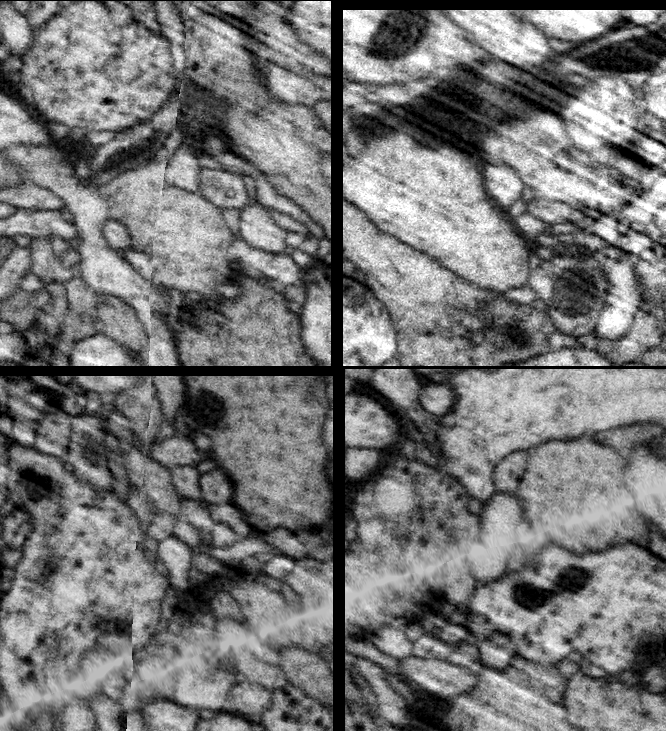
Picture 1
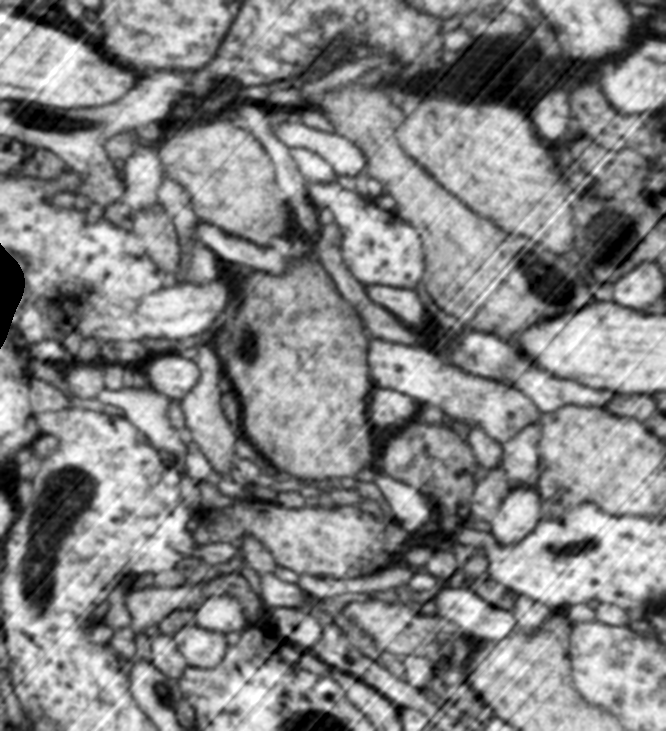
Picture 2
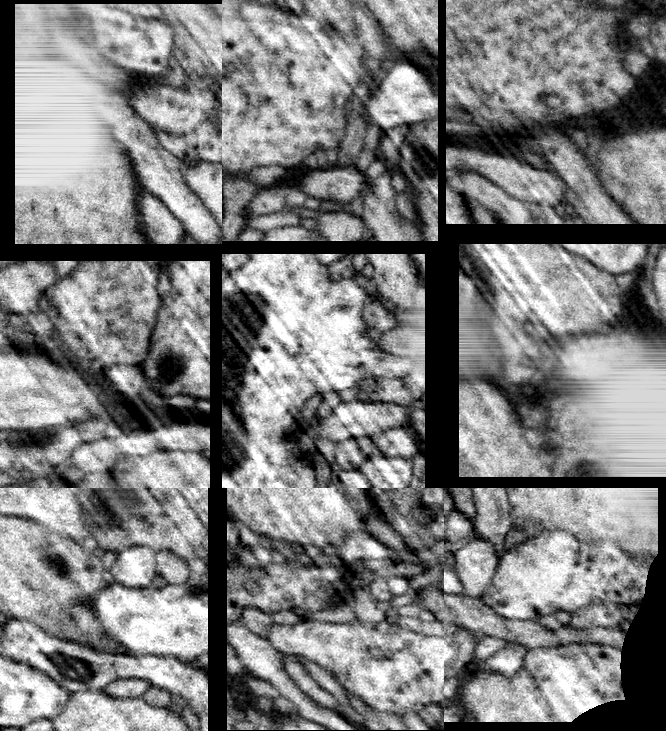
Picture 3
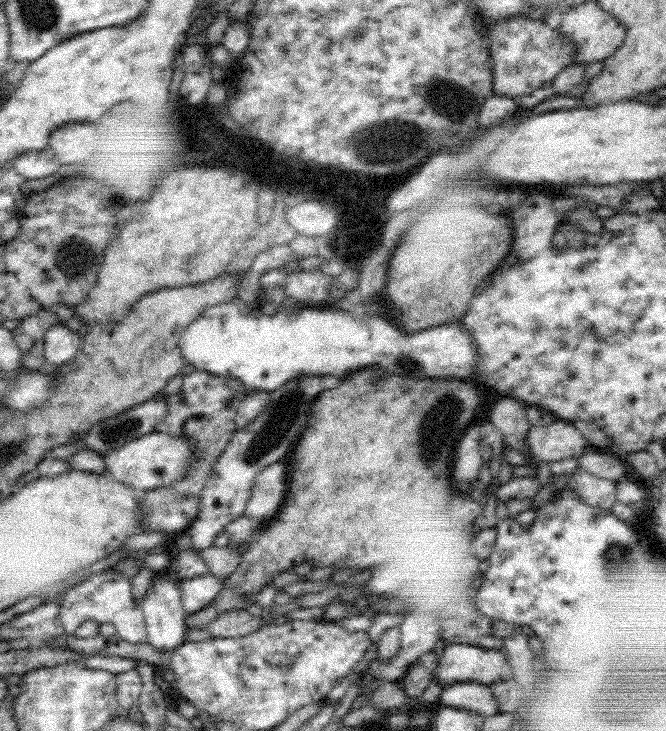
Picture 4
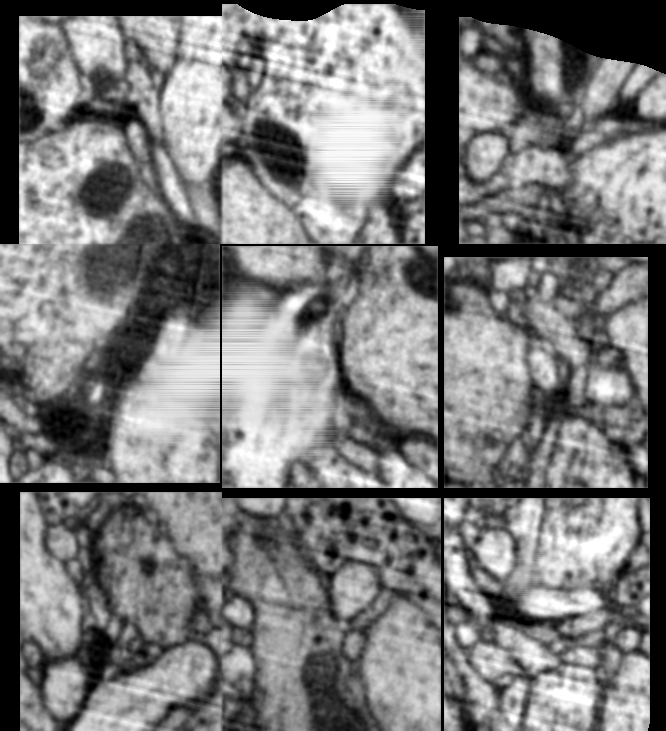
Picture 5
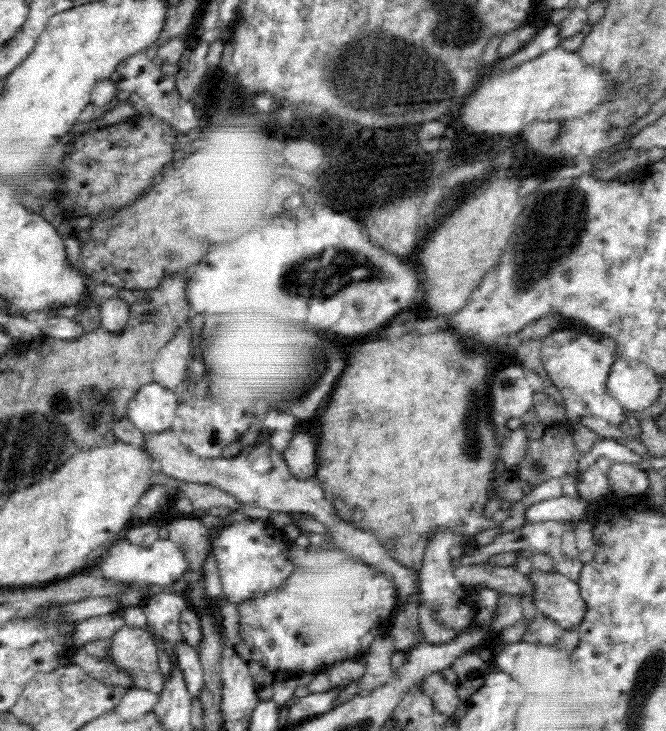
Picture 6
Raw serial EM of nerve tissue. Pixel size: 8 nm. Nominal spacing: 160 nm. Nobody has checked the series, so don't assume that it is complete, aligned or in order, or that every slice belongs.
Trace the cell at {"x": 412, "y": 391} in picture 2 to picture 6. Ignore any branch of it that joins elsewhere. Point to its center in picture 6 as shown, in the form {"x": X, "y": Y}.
{"x": 154, "y": 409}

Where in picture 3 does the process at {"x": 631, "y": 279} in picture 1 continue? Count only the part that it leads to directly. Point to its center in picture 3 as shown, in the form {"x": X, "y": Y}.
{"x": 136, "y": 567}

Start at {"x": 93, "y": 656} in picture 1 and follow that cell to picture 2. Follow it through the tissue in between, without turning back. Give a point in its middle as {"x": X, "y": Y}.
{"x": 147, "y": 606}

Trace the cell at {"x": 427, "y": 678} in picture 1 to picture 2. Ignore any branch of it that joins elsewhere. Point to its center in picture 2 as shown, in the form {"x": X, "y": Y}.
{"x": 472, "y": 617}

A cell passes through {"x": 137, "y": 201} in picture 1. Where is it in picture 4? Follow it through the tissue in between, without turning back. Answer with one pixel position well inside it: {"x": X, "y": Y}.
{"x": 432, "y": 277}

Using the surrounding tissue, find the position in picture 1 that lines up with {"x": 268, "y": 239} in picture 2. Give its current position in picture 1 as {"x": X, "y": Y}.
{"x": 224, "y": 304}

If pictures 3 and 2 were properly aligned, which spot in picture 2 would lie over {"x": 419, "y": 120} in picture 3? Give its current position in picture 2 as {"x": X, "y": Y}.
{"x": 241, "y": 318}

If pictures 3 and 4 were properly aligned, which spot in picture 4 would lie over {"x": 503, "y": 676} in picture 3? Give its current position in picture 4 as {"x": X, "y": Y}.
{"x": 140, "y": 696}

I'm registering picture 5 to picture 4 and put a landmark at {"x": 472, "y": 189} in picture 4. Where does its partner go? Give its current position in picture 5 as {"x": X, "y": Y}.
{"x": 217, "y": 180}

